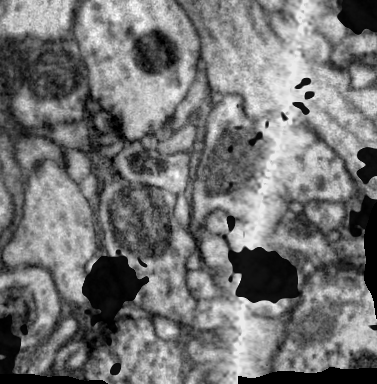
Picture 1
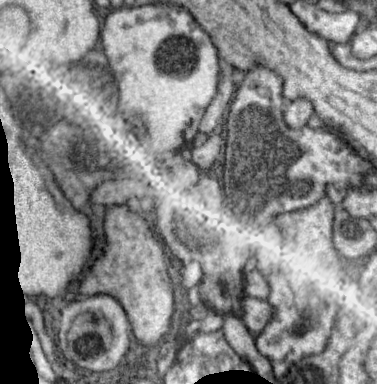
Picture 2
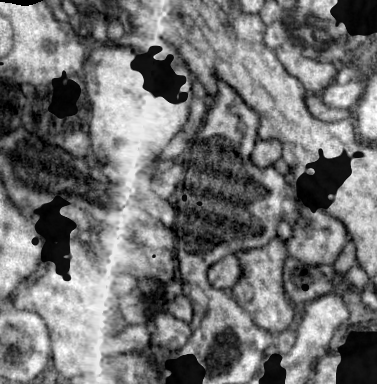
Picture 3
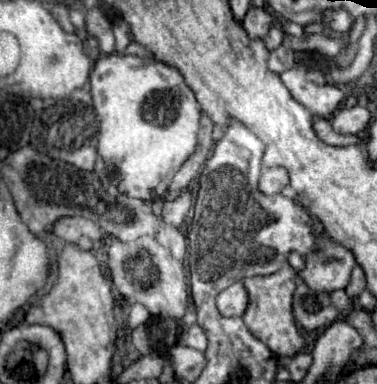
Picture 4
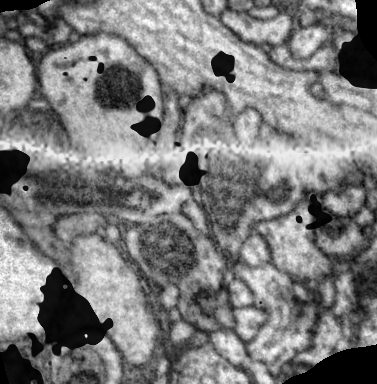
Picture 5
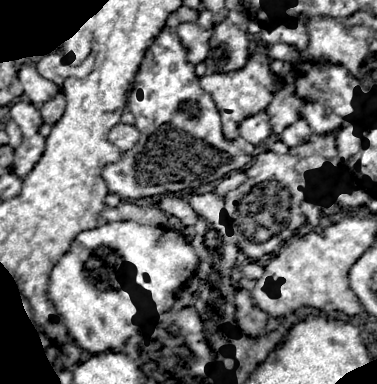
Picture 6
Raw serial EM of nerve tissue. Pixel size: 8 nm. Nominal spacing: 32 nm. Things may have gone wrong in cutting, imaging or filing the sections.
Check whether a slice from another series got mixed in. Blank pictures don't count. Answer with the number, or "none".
none

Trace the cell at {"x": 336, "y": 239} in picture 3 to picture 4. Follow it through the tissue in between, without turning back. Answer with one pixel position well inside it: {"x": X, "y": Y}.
{"x": 329, "y": 268}

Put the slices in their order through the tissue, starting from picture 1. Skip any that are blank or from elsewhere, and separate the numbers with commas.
1, 6, 5, 2, 4, 3

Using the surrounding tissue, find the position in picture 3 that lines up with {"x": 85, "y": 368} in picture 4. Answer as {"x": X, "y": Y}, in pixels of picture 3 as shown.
{"x": 70, "y": 354}

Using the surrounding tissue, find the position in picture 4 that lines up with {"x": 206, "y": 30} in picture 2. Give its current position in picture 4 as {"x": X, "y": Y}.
{"x": 193, "y": 85}

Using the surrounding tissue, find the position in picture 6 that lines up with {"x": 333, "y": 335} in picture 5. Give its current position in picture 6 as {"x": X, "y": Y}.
{"x": 328, "y": 38}

